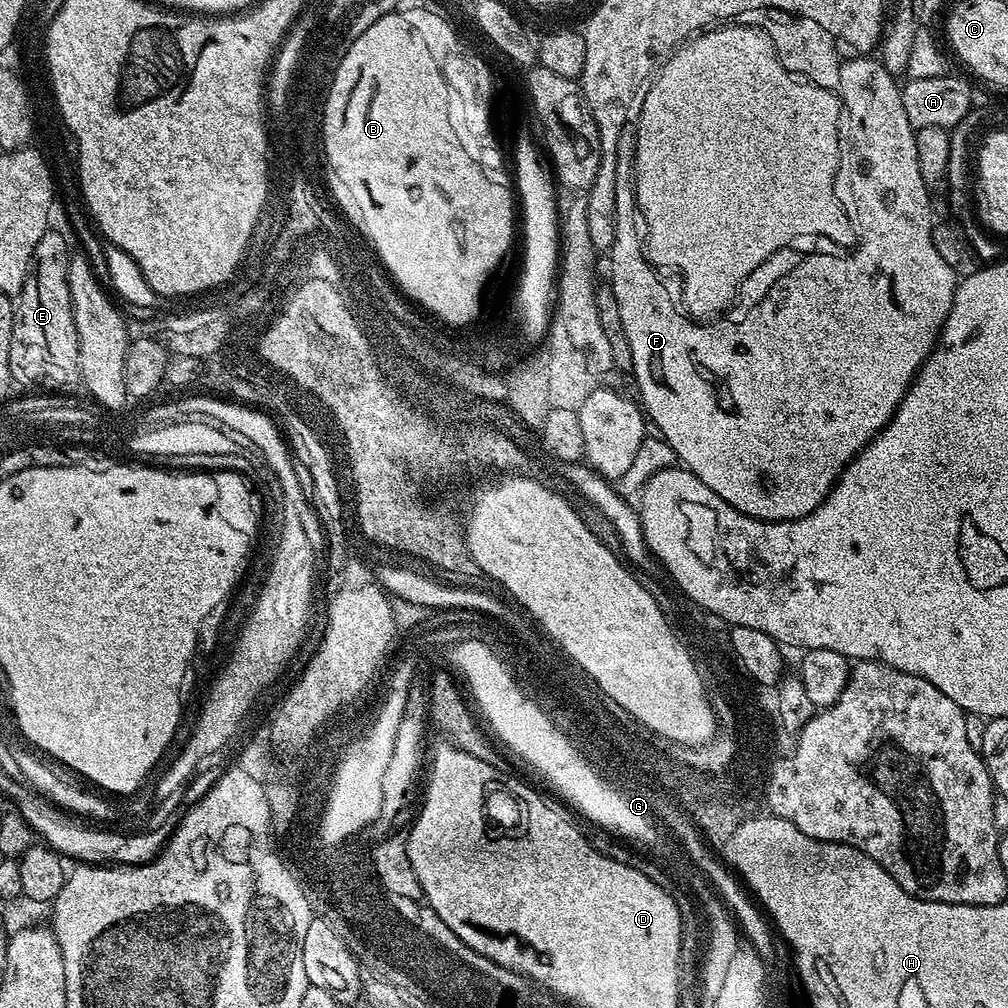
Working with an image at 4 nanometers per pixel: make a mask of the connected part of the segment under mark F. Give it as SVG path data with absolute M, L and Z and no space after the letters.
M759 8L758 10L746 10L742 17L743 23L751 24L757 28L762 28L766 35L774 42L774 50L778 54L778 58L782 62L782 66L786 66L786 70L794 76L809 80L812 84L817 84L823 88L832 88L837 86L838 95L840 98L840 129L838 130L838 150L840 151L840 170L839 175L848 183L848 192L852 195L852 202L856 206L854 210L854 218L858 223L858 247L855 247L851 255L838 256L836 254L812 254L810 256L800 256L797 260L784 260L786 258L784 252L775 252L769 260L762 262L762 266L758 266L758 270L754 270L744 283L740 285L738 299L735 301L734 308L740 312L747 312L744 318L744 324L740 322L732 322L730 320L721 319L717 322L697 322L695 319L689 318L676 304L672 301L672 296L668 293L666 285L660 281L661 273L650 263L645 249L642 247L642 236L636 233L636 224L638 228L638 205L636 202L636 126L635 123L629 122L626 126L622 126L622 134L618 134L618 150L616 151L616 165L614 166L614 206L618 210L618 230L614 234L614 246L610 249L610 256L612 256L612 277L610 283L614 290L614 298L618 298L618 314L622 314L622 330L626 330L626 342L630 342L630 354L632 355L632 371L631 375L636 376L636 384L640 387L640 396L638 395L639 403L642 405L643 411L646 413L647 419L656 423L655 431L664 437L664 441L669 444L674 450L677 461L683 467L687 468L702 482L706 482L706 486L710 486L710 490L714 490L714 494L718 494L718 498L722 498L726 502L730 502L730 506L734 506L742 514L747 516L757 516L760 520L796 520L800 516L810 514L821 504L824 499L830 494L830 490L836 485L836 479L842 474L842 470L847 464L852 461L867 444L874 439L877 434L890 422L890 418L898 410L898 406L902 402L902 398L908 392L908 387L911 386L912 381L916 378L917 370L924 365L926 358L932 353L933 348L936 347L940 331L944 329L946 318L950 314L950 306L954 302L954 294L956 293L956 285L958 277L954 270L950 270L950 266L946 266L946 261L942 259L942 254L938 254L938 250L934 250L934 238L932 237L934 231L934 223L932 224L932 200L928 197L930 186L925 183L922 178L922 170L918 170L918 146L916 145L916 130L910 126L909 119L906 118L905 107L903 106L903 94L901 92L901 85L898 83L897 77L892 76L887 72L886 68L879 59L872 56L854 56L854 59L848 61L840 70L840 52L836 49L837 41L826 30L822 30L822 26L818 26L818 22L810 22L810 18L802 18L795 16L792 12L783 12L777 8Z

